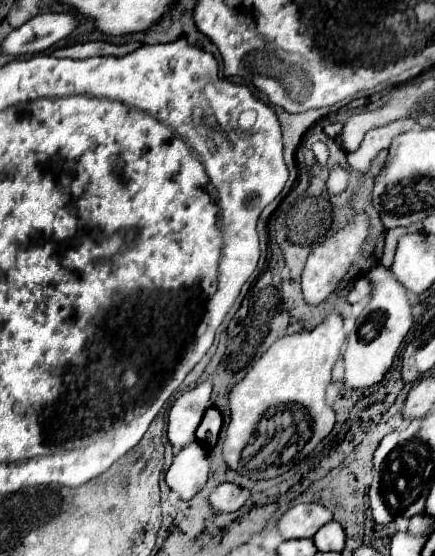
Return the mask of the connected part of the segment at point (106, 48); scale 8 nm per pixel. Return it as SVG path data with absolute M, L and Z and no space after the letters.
M85 42L85 44L75 44L75 46L55 50L53 56L57 56L57 58L75 58L75 60L91 58L91 56L125 56L127 52L133 52L139 46L141 46L141 42L127 42L127 44Z

